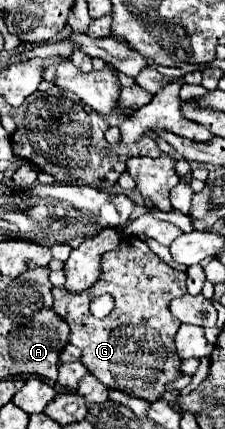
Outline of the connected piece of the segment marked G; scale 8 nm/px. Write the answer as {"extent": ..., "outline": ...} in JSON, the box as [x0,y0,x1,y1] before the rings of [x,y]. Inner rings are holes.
{"extent":[53,244,187,402],"outline":[[[119,244],[115,250],[103,254],[101,270],[103,270],[101,280],[89,292],[69,294],[69,292],[65,292],[65,288],[53,288],[55,312],[69,324],[69,330],[71,330],[69,342],[81,350],[81,362],[87,366],[87,370],[97,380],[101,380],[107,388],[117,388],[131,396],[153,402],[153,400],[161,398],[161,394],[165,392],[165,386],[169,382],[179,378],[181,360],[175,354],[173,338],[175,338],[175,332],[179,330],[181,322],[177,322],[177,318],[173,318],[173,314],[169,310],[169,302],[173,298],[187,294],[187,286],[185,286],[187,276],[185,276],[185,272],[179,272],[179,270],[171,268],[169,264],[161,262],[147,244]],[[105,292],[117,294],[117,302],[115,302],[113,312],[105,320],[99,320],[99,318],[93,318],[93,314],[89,312],[89,302],[93,300],[93,296],[101,296]]]}

